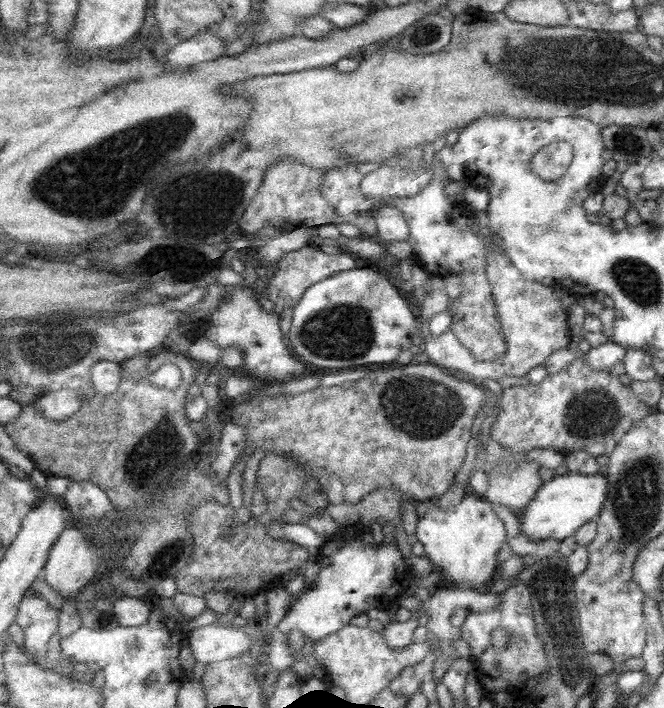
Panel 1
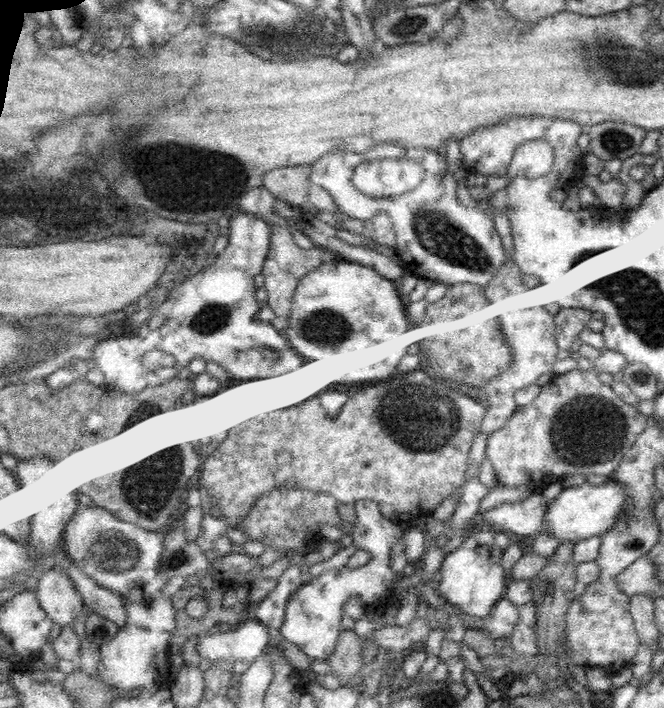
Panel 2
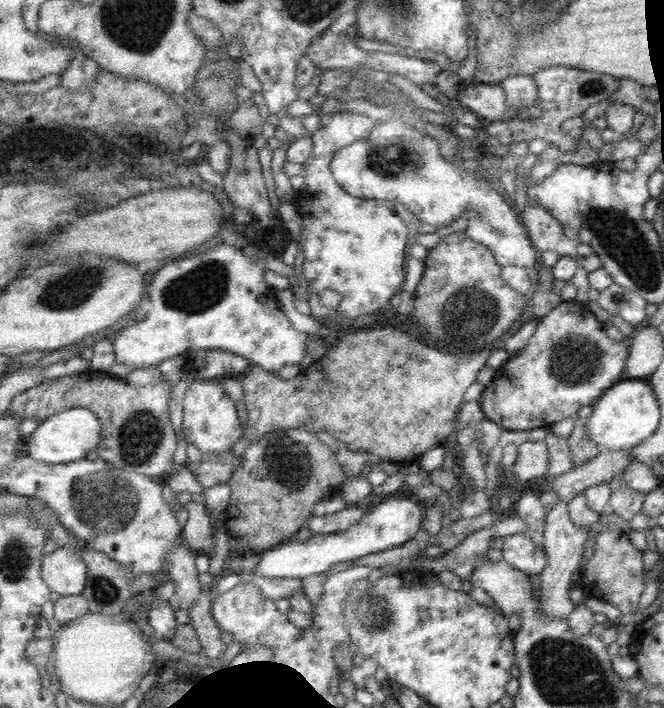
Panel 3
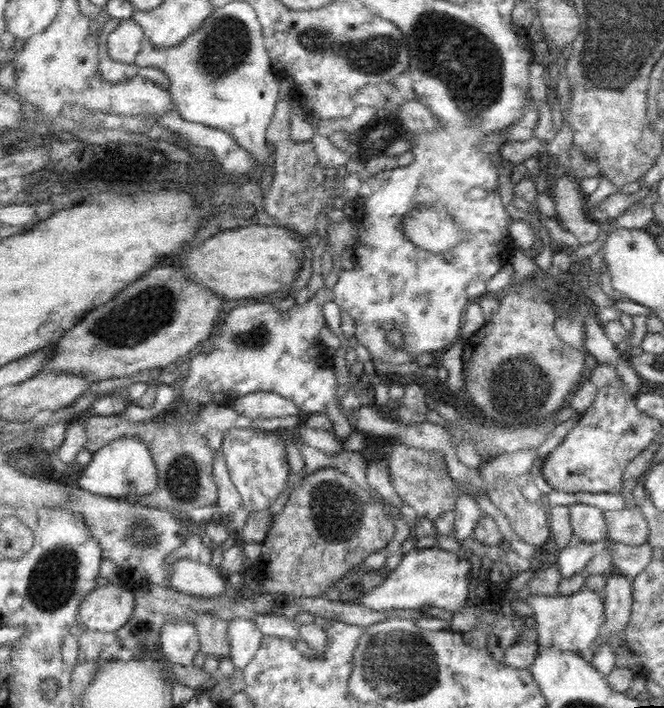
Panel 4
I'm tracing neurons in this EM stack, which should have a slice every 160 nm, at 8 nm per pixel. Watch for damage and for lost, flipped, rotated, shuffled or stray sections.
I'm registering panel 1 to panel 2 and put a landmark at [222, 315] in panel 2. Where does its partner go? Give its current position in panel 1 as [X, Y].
[237, 326]

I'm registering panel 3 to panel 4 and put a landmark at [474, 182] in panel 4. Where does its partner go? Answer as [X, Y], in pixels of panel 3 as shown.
[410, 124]

